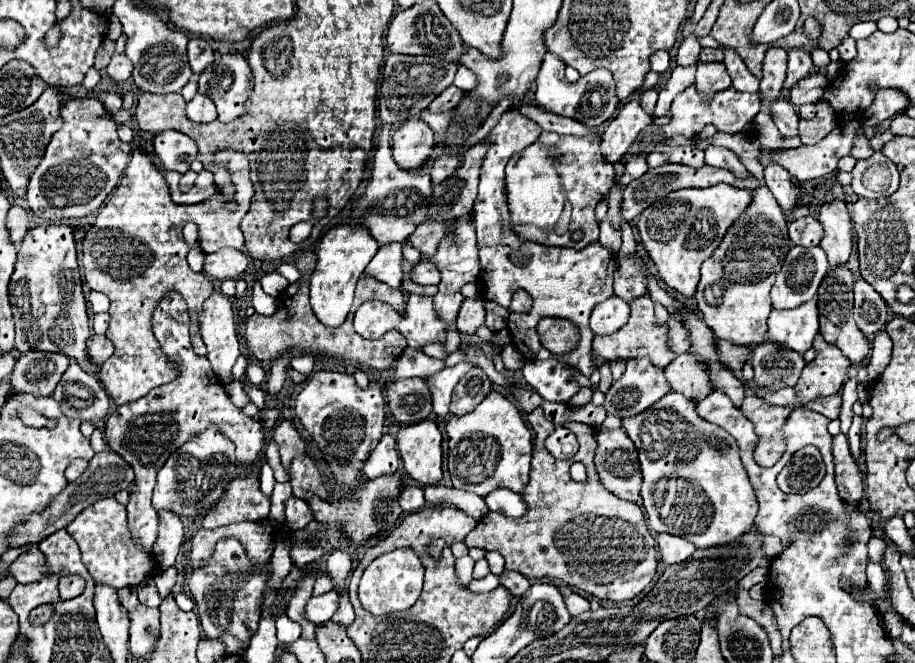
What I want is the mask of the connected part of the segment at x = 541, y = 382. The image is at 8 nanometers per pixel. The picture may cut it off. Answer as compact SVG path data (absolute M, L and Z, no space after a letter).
M558 359L526 361L526 365L522 367L522 375L526 383L536 389L546 401L568 403L580 389L578 381L568 371L568 365Z

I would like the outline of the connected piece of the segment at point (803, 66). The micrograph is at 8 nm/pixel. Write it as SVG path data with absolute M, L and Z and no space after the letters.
M792 49L788 51L788 77L784 81L784 87L782 87L782 93L780 97L782 99L788 99L788 93L790 89L804 77L808 77L810 73L814 71L814 65L812 65L812 57L802 51L802 49Z

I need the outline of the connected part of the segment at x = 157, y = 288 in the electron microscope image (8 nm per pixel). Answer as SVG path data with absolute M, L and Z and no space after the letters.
M134 151L120 185L110 195L110 201L98 209L98 217L82 241L84 279L92 291L106 293L112 303L108 311L112 321L106 337L114 343L116 351L114 357L102 365L98 377L116 405L136 401L178 375L176 367L168 365L168 359L152 333L152 311L170 291L176 291L186 299L192 321L190 331L194 351L196 355L206 355L198 317L202 313L202 303L212 295L214 287L208 277L194 273L188 267L188 245L182 237L182 227L188 221L198 225L200 247L206 253L222 247L242 249L244 237L240 231L240 219L244 213L241 207L242 203L237 202L236 211L230 211L221 193L215 193L200 204L176 205L170 199L170 187L162 173L156 171L144 153Z

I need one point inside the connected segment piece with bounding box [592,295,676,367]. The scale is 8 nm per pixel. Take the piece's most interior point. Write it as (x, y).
(641, 337)

